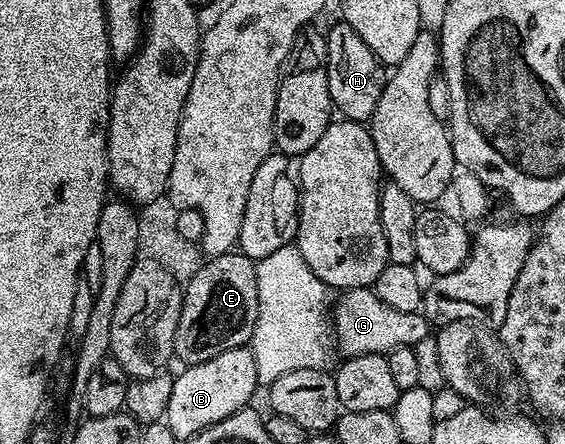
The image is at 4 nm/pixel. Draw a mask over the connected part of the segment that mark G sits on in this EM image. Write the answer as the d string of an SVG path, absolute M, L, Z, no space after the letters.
M369 287L345 291L334 304L334 340L343 357L387 354L398 346L416 345L431 333L431 325L421 311L399 312L384 304Z

